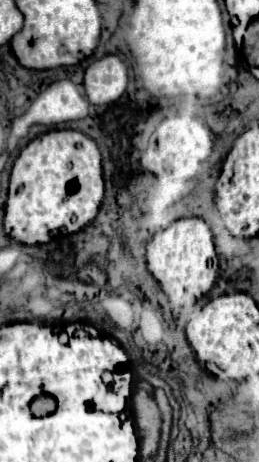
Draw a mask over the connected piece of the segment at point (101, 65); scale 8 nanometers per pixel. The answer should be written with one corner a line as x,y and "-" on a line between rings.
106,55
86,69
84,89
90,103
112,103
122,97
128,85
126,65
116,55

